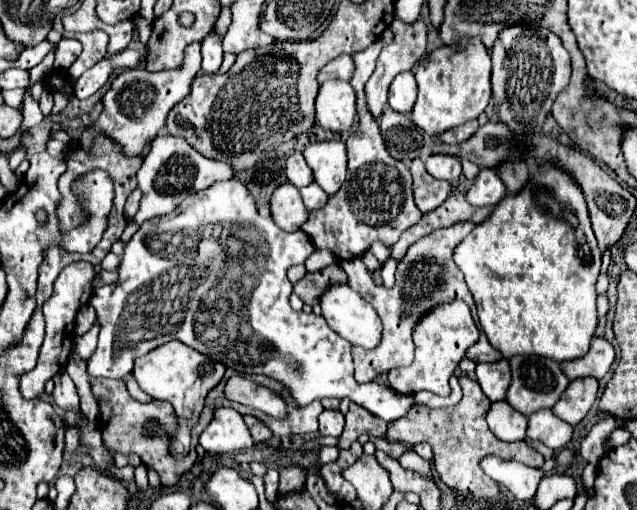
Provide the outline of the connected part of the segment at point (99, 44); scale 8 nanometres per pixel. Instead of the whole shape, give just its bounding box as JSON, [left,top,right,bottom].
[68,32,108,80]

